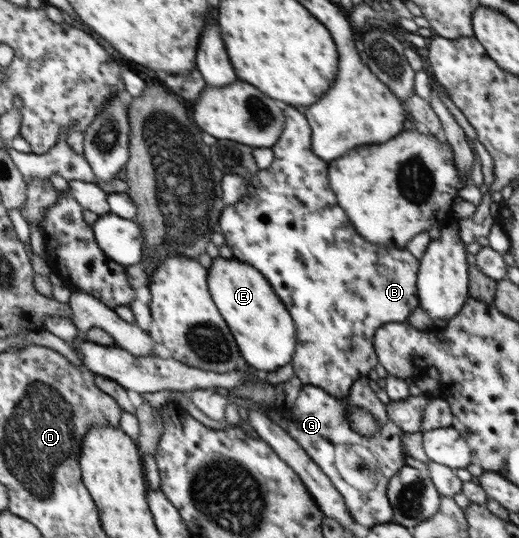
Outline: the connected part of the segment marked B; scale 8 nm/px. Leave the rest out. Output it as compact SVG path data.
M290 105L283 112L286 119L285 129L283 129L279 141L272 147L274 153L272 165L267 170L258 170L255 177L249 181L245 196L237 204L225 206L218 223L220 224L221 232L225 235L225 244L230 246L233 257L238 261L249 263L253 268L261 272L290 312L296 328L296 347L291 361L294 374L300 378L303 385L317 386L333 398L346 400L350 396L349 391L351 391L356 380L367 376L377 366L378 356L374 350L374 332L387 323L407 322L409 314L420 306L416 283L420 262L407 249L377 246L377 244L365 242L355 232L353 224L349 224L349 218L345 216L340 204L337 204L337 197L329 186L329 180L325 178L327 176L328 162L320 159L312 152L311 128L305 116L299 112L299 108L291 107Z

